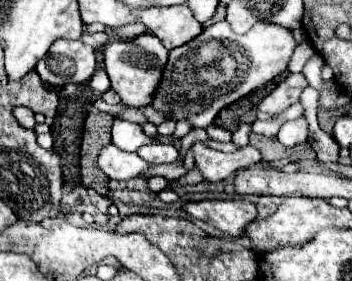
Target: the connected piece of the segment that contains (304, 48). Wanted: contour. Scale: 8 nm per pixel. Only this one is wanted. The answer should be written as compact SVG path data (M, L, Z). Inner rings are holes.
M309 42L299 44L293 58L291 58L291 62L289 62L289 72L301 72L305 62L311 58L311 54L315 54L315 50L313 50L313 46Z

